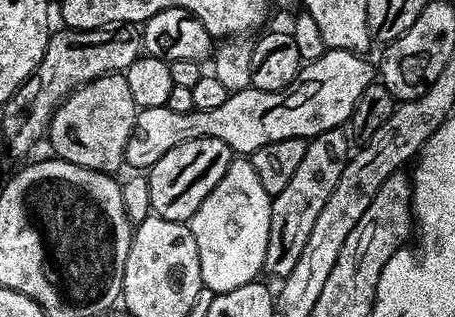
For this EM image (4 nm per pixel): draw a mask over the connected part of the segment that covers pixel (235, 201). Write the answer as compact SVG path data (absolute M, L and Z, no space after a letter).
M234 160L220 176L220 184L204 196L204 204L190 217L188 225L200 252L202 284L211 295L232 292L232 288L255 281L263 273L271 201L272 195L264 192L264 184L256 177L256 168L248 160Z

